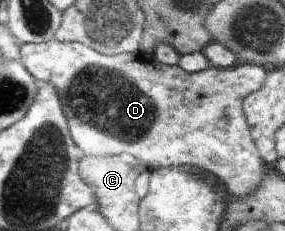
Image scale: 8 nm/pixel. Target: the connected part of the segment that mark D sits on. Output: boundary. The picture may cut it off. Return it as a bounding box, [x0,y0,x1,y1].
[20,38,266,198]

